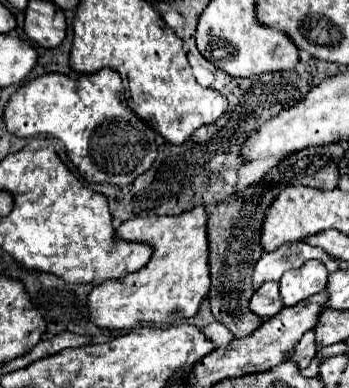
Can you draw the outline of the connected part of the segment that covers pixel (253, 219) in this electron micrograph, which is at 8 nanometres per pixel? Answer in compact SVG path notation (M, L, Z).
M262 185L246 187L244 195L230 195L222 203L214 205L208 217L208 267L212 287L208 293L212 315L216 321L226 325L234 337L246 337L256 331L262 319L248 309L248 289L252 289L252 271L260 255L264 253L260 247L260 227L264 221L264 213L276 197L276 189L266 189Z

